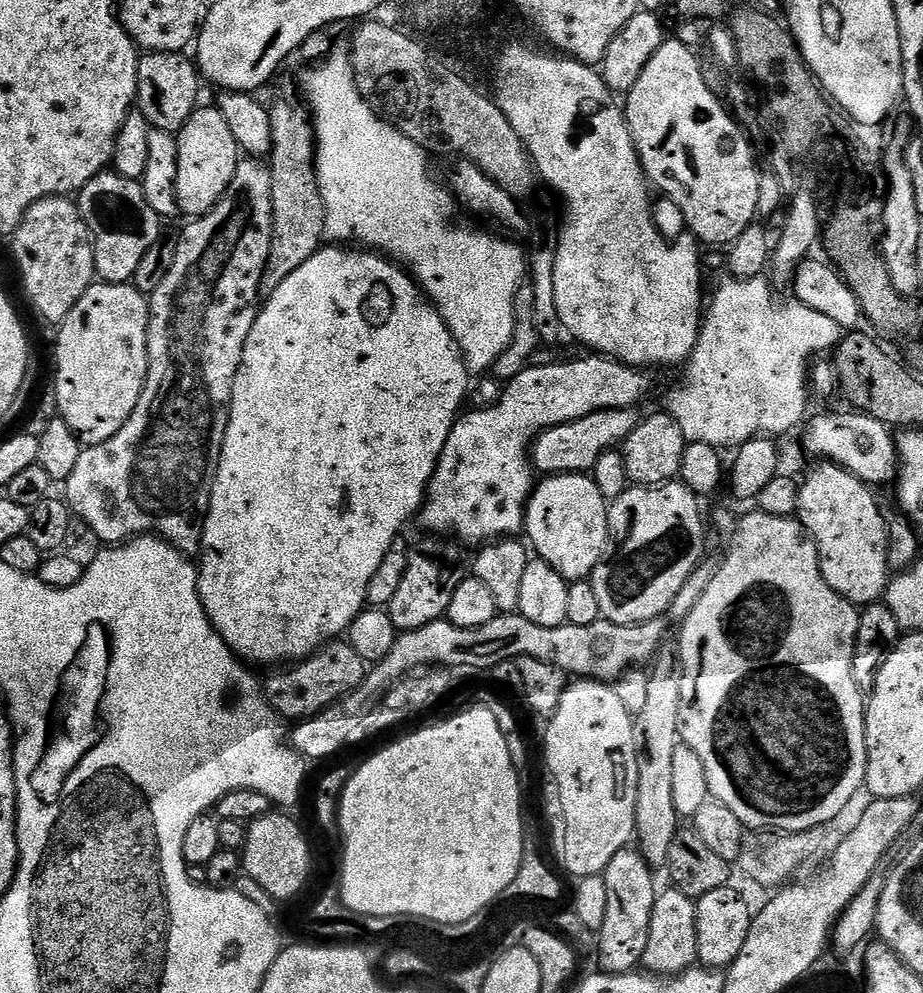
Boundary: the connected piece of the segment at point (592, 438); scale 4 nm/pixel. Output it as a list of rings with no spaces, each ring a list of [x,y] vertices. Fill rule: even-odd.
[[[607,408],[586,418],[568,422],[562,426],[548,428],[536,437],[531,449],[530,459],[535,469],[542,474],[588,474],[604,454],[623,445],[628,435],[638,427],[636,408]]]

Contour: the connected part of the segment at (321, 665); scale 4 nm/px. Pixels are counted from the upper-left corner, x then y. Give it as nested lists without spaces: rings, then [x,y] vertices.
[[[333,642],[314,656],[309,656],[307,660],[301,660],[295,666],[285,667],[283,670],[276,670],[272,677],[266,680],[266,699],[281,717],[287,718],[292,722],[303,722],[311,717],[318,715],[319,712],[325,712],[352,695],[364,683],[365,676],[370,671],[369,665],[358,654],[358,650],[352,648],[348,642]]]

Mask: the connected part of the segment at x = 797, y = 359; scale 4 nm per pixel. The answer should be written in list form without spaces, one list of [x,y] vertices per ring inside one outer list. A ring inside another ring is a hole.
[[[765,277],[726,278],[707,307],[699,342],[685,367],[685,383],[664,393],[659,409],[675,418],[689,443],[736,450],[752,439],[784,434],[794,429],[804,418],[807,419],[808,392],[810,396],[808,360],[816,354],[839,347],[844,329],[826,314],[811,310],[794,298],[782,300],[776,297],[775,287]]]

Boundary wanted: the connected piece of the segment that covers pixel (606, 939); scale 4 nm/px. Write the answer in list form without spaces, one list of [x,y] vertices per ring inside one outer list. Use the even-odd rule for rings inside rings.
[[[625,850],[613,860],[602,874],[608,884],[611,911],[605,926],[599,930],[600,960],[608,974],[637,971],[644,963],[644,955],[650,938],[654,904],[658,895],[653,869],[643,855],[636,850]],[[633,851],[633,852],[632,852]]]

